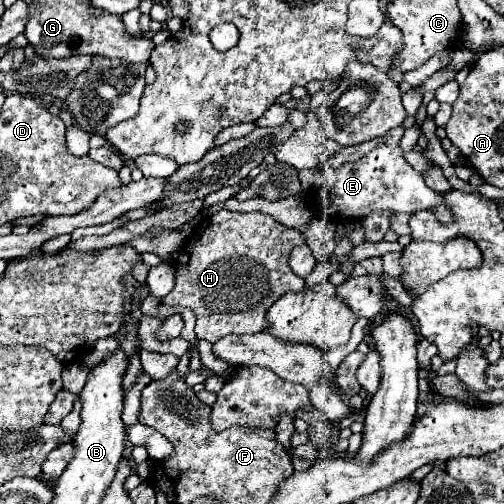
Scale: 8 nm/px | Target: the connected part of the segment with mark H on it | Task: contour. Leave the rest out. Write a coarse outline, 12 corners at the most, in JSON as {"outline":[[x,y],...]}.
{"outline":[[262,212],[204,218],[162,304],[196,336],[268,328],[306,242]]}

